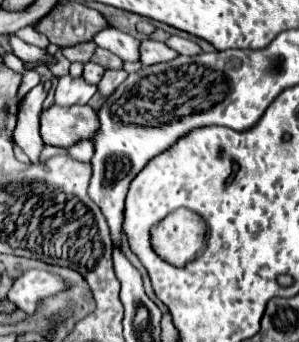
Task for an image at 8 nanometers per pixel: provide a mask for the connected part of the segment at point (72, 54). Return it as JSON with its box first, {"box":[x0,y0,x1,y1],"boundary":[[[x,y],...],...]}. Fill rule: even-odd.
{"box":[62,42,98,64],"boundary":[[[86,42],[86,44],[80,44],[80,46],[70,46],[70,48],[64,48],[62,54],[70,60],[70,62],[80,62],[80,64],[86,64],[90,62],[94,50],[98,46],[94,42]]]}

